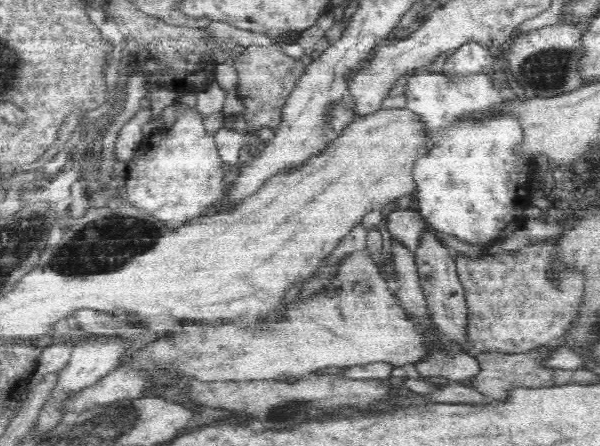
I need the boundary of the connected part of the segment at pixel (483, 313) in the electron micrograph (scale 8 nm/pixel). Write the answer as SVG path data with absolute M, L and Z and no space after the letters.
M553 240L536 241L518 252L484 253L478 258L457 255L457 274L465 289L469 311L469 353L506 352L521 354L538 345L554 343L570 327L583 294L583 277L568 271L562 283L546 275Z

